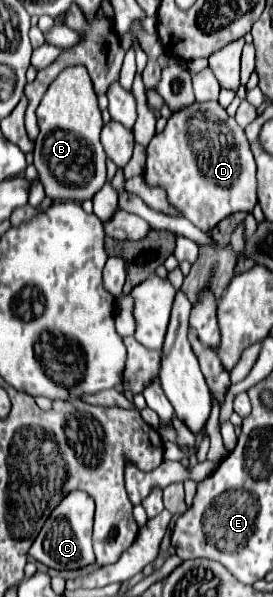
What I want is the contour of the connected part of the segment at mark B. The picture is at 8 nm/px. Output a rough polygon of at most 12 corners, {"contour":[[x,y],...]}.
{"contour":[[86,68],[42,96],[34,166],[46,194],[106,184],[104,124]]}

